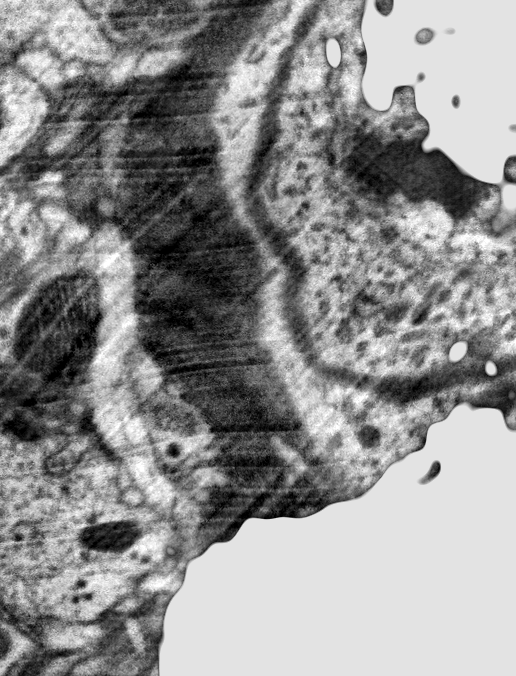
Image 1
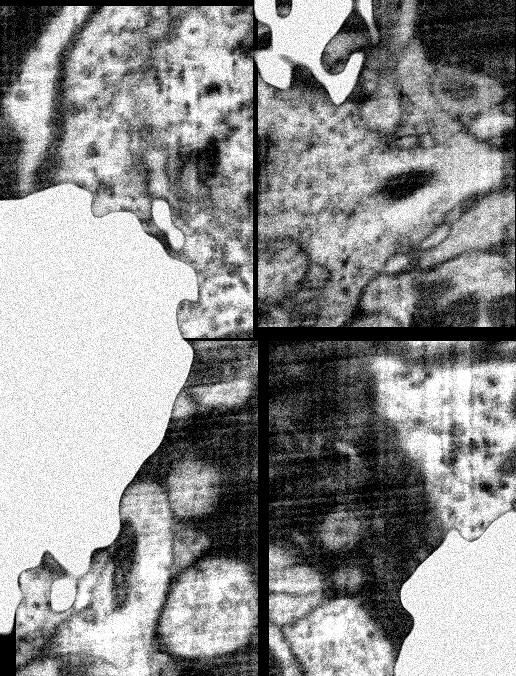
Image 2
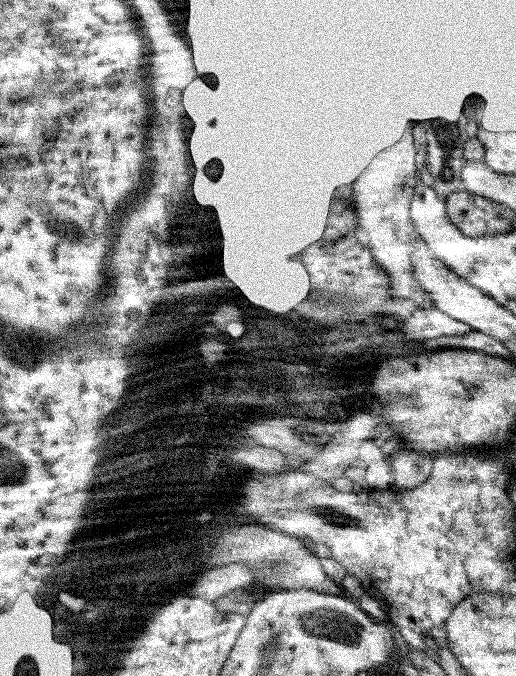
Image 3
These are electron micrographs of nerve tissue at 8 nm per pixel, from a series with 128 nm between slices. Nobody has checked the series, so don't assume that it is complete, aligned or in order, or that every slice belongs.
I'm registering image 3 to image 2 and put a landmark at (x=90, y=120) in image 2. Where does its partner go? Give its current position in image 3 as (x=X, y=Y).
(x=143, y=110)

